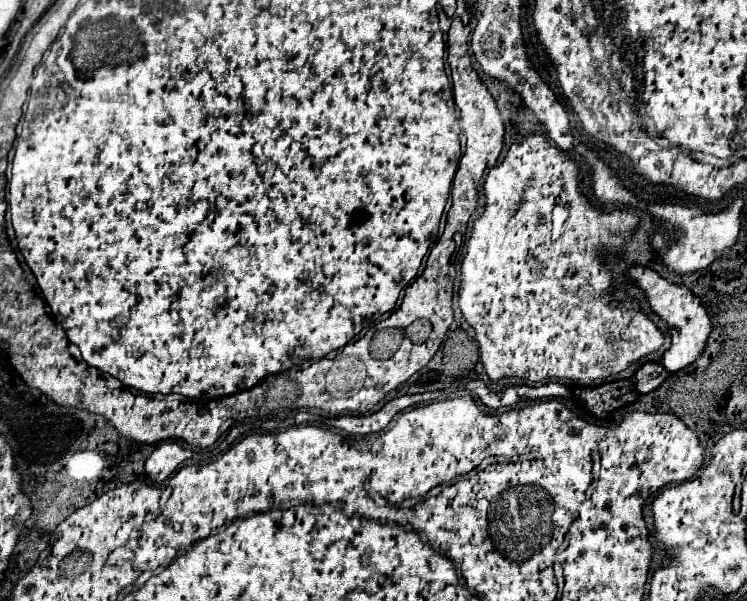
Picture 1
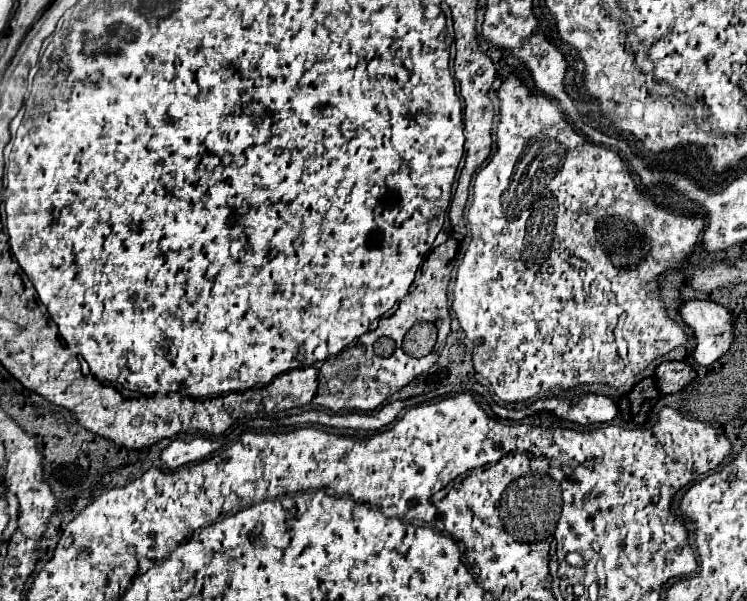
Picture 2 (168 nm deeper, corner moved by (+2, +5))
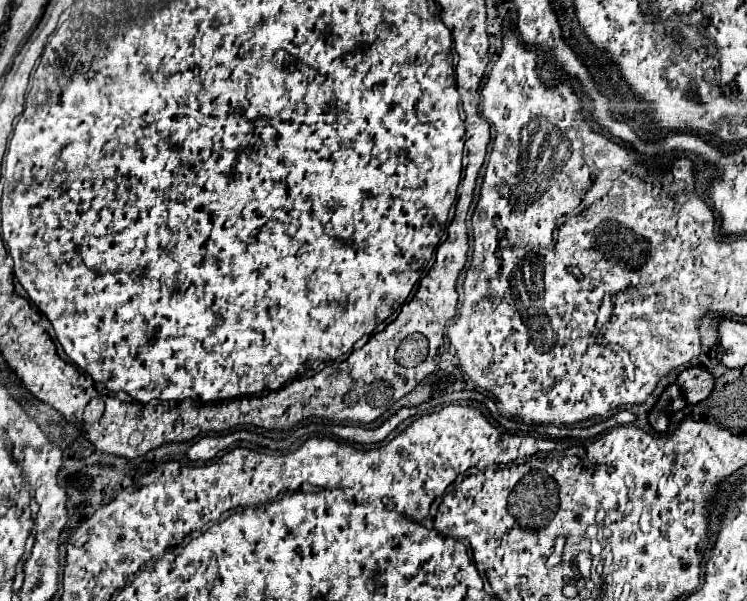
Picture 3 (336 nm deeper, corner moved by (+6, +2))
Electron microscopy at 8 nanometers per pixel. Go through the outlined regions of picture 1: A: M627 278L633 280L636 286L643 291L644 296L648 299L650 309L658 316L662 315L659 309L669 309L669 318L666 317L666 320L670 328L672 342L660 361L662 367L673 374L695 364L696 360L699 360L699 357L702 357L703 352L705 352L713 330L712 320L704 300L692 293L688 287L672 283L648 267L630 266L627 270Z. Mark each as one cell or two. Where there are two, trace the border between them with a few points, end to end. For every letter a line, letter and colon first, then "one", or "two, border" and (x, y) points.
A: one

